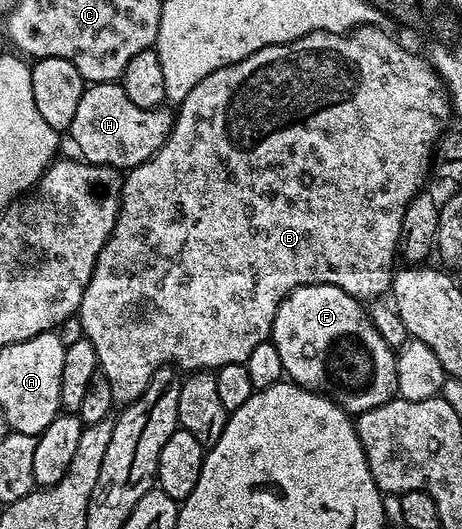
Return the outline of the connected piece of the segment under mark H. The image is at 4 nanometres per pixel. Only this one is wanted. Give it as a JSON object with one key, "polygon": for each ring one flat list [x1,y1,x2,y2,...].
{"polygon":[[120,82,90,83,71,120,67,135,77,146,76,154,86,163,128,169,147,161,167,141,173,128,174,112,168,106,140,107,127,97]]}

